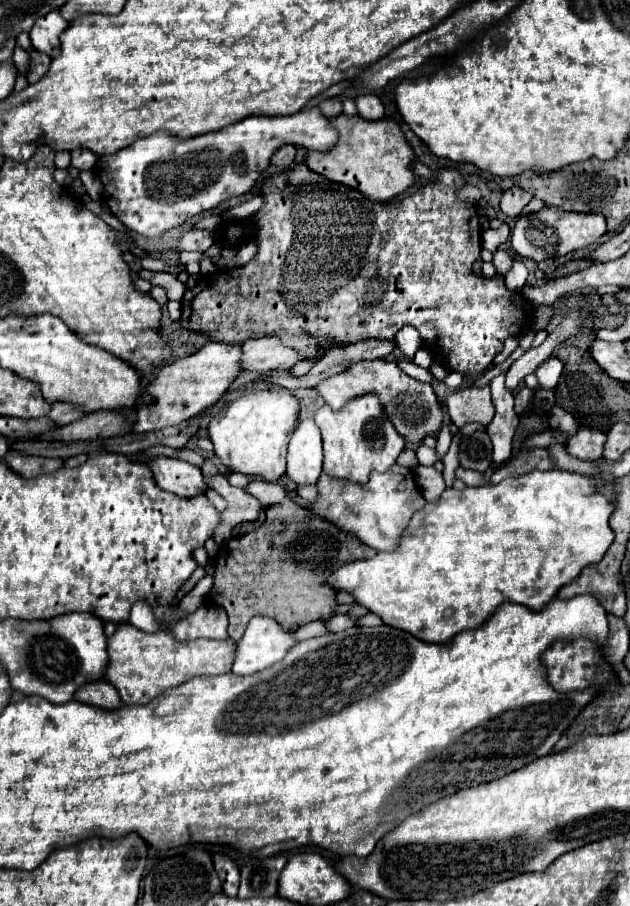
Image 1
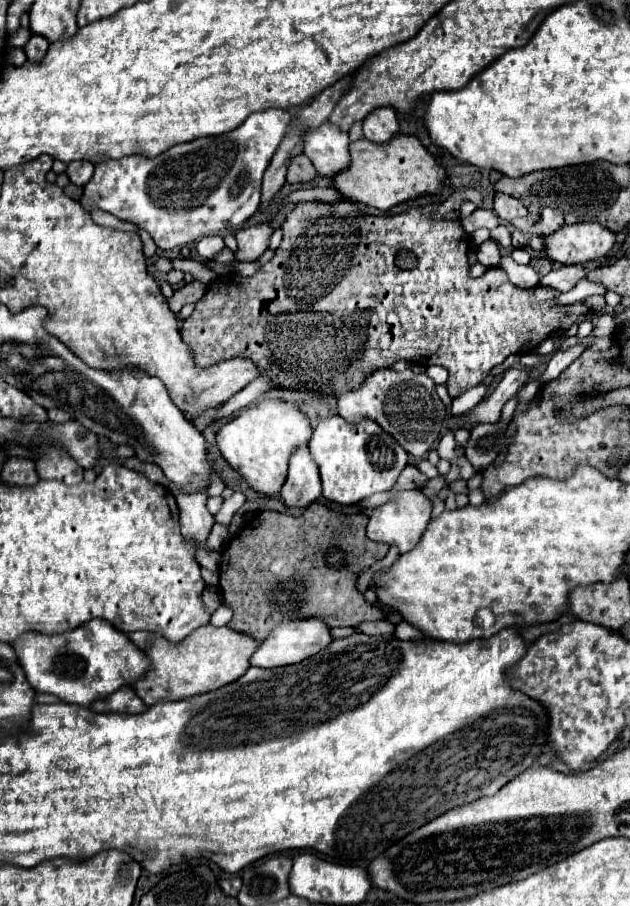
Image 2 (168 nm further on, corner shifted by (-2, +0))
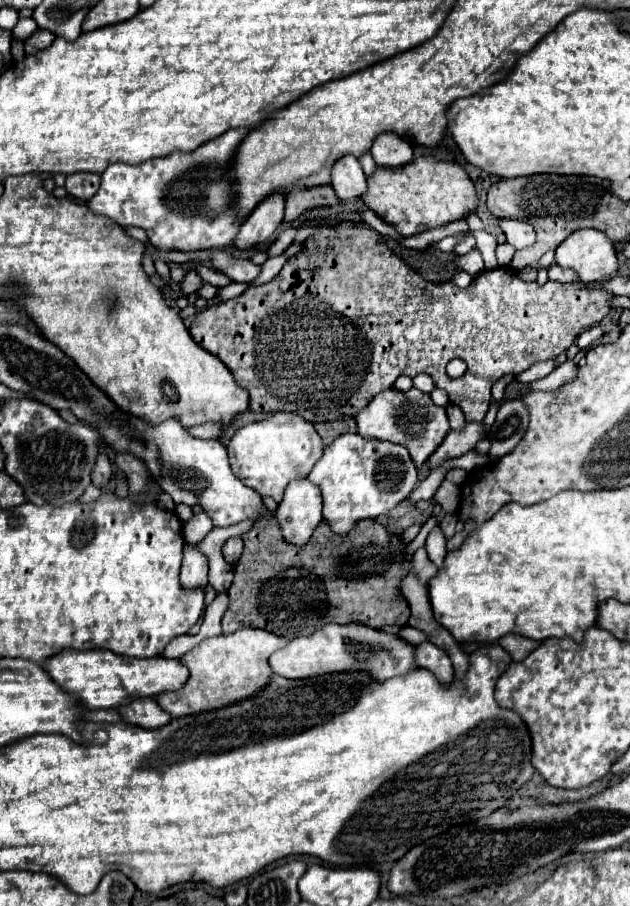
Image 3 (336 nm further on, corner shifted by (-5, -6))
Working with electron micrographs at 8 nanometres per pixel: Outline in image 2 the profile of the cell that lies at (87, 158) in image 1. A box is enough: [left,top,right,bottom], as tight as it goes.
[67,160,93,186]

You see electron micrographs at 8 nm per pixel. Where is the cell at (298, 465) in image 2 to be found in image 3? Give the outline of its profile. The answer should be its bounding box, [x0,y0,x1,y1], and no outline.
[274,480,322,546]

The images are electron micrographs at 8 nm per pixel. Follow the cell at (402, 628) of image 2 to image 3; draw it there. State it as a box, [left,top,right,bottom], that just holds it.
[416,642,454,686]

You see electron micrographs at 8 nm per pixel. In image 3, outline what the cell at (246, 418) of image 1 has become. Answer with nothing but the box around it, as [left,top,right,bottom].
[226,412,324,502]

